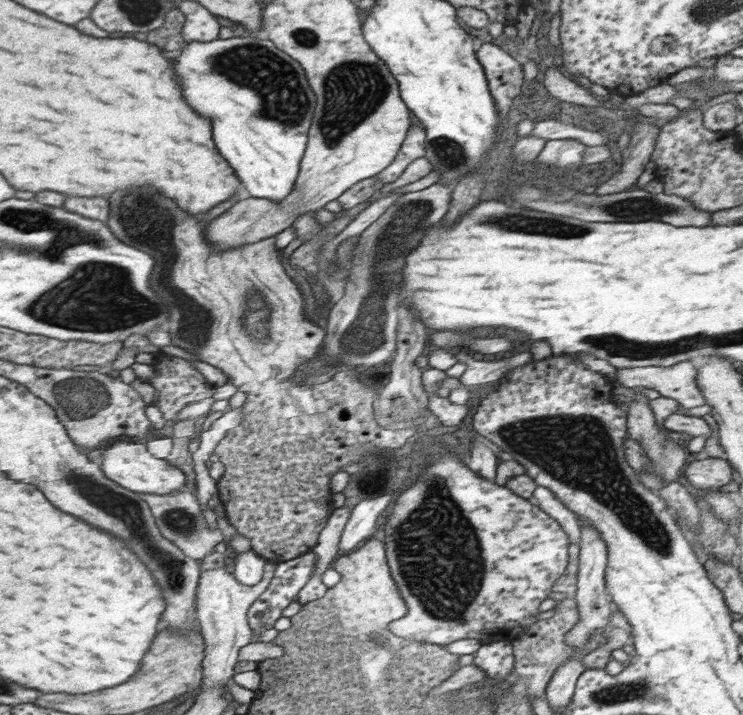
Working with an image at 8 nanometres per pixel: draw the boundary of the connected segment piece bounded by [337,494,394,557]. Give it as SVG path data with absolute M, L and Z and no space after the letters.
M384 494L361 500L355 505L339 542L338 557L352 552L364 540L381 535L376 530L376 522L392 499L392 494Z

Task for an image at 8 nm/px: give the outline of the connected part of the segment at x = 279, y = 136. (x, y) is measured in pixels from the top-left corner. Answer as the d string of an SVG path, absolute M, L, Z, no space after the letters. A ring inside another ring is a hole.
M251 34L184 45L174 60L182 94L198 114L210 118L214 142L250 197L284 200L294 190L316 106L306 72L271 40Z

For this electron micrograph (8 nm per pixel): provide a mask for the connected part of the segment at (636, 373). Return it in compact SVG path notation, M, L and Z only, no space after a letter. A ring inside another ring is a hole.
M683 360L672 366L642 366L636 368L617 368L615 381L626 388L649 388L661 396L679 401L685 409L698 408L707 404L695 378L697 369L692 361Z

